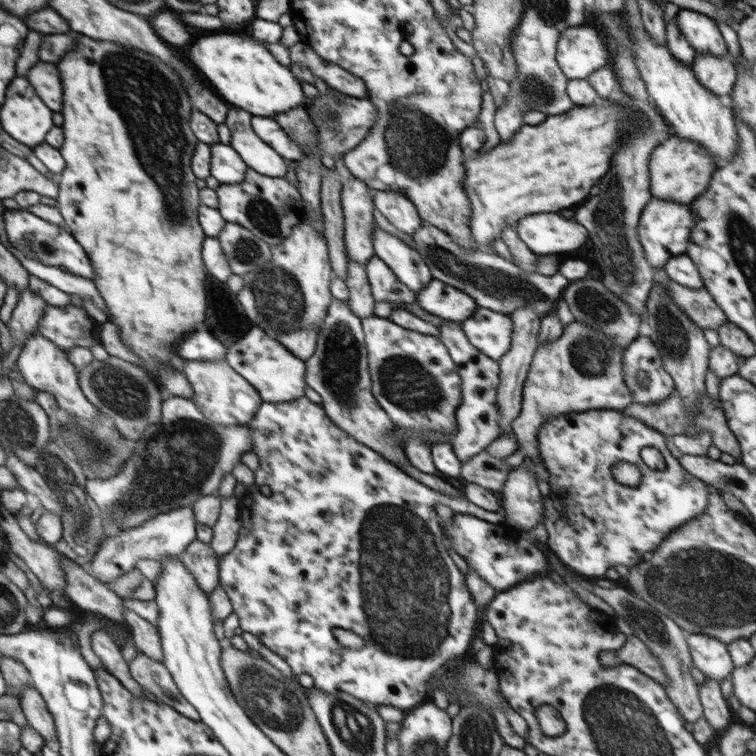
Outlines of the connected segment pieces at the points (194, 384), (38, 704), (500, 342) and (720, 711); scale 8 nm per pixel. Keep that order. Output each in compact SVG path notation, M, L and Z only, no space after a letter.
M184 359L181 370L190 381L194 396L190 398L198 410L216 425L246 425L263 403L260 393L225 360Z
M33 684L25 686L21 696L21 707L29 725L41 733L45 740L48 740L48 745L58 746L53 716L47 709L43 696Z
M478 307L470 318L462 321L460 324L469 342L490 358L498 360L511 347L514 323L508 314L505 315L504 313L493 312L486 308Z
M706 678L706 683L698 684L703 716L718 733L724 732L730 723L731 707L720 691L720 681Z

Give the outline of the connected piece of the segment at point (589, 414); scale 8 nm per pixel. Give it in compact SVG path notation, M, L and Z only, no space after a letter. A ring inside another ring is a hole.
M590 409L569 411L562 416L551 416L539 428L539 458L550 474L551 495L544 499L544 526L548 534L548 546L558 560L573 574L585 577L605 578L609 568L624 565L628 568L641 563L646 555L658 550L660 544L688 520L694 520L706 512L709 487L682 468L679 459L666 447L666 436L641 420L628 416L623 411L612 409ZM652 446L658 448L665 460L665 469L660 471L648 467L640 457L640 450ZM626 461L638 467L640 484L626 486L618 484L612 474L613 466Z

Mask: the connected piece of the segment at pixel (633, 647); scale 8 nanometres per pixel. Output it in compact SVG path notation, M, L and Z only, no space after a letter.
M629 635L627 638L626 644L618 650L620 660L647 674L665 688L669 678L663 672L662 665L658 662L658 659L648 651L648 647L636 635Z

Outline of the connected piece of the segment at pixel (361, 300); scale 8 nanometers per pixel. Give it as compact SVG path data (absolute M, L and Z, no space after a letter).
M348 256L347 261L345 283L348 285L350 291L350 298L347 305L362 320L374 315L374 297L371 293L369 280L367 279L365 264L353 261Z

